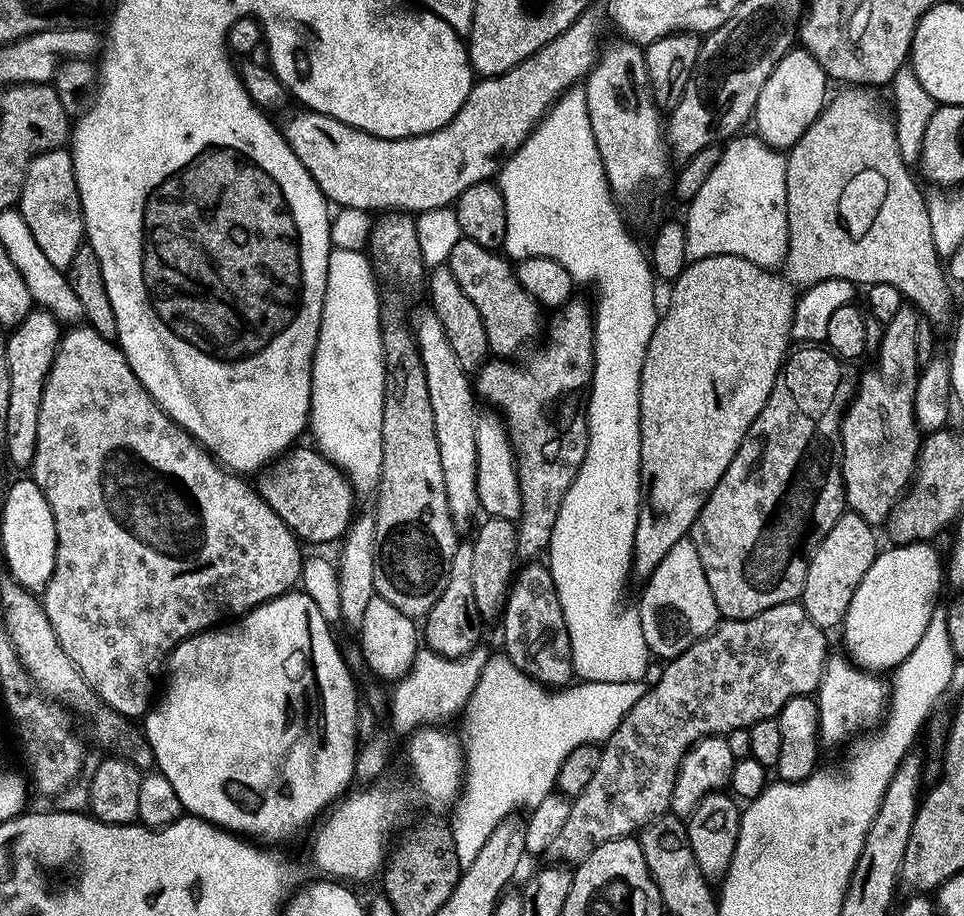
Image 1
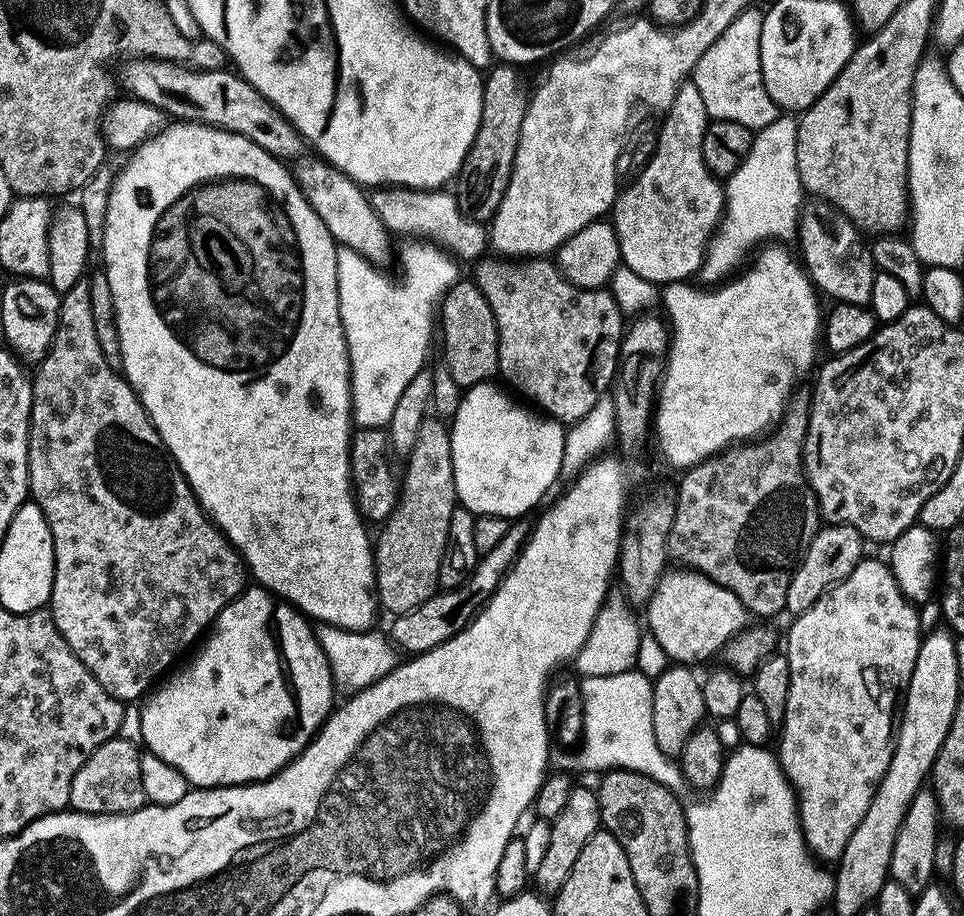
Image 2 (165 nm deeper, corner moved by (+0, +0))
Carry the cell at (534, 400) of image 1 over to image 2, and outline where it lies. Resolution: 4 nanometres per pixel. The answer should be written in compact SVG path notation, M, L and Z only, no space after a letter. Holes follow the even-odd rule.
M516 522L509 527L507 534L498 542L494 550L483 553L477 559L472 572L467 573L466 579L455 588L437 590L422 606L414 606L414 610L399 613L392 624L390 640L401 653L409 657L421 656L424 652L434 650L442 642L446 642L454 634L458 634L476 616L477 612L487 604L498 586L504 580L504 575L512 568L516 556L524 547L524 541L530 535L529 525Z

